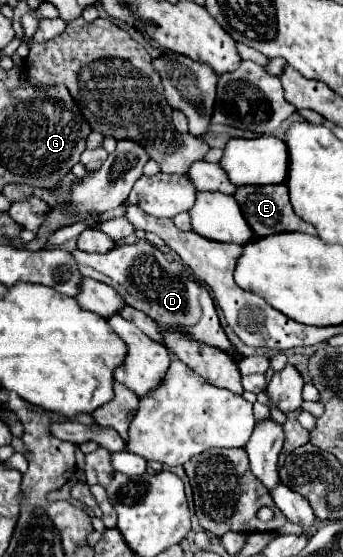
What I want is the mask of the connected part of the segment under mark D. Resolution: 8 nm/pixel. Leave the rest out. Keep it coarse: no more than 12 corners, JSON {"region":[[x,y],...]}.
{"region":[[149,241],[75,249],[83,277],[233,353],[207,287]]}

